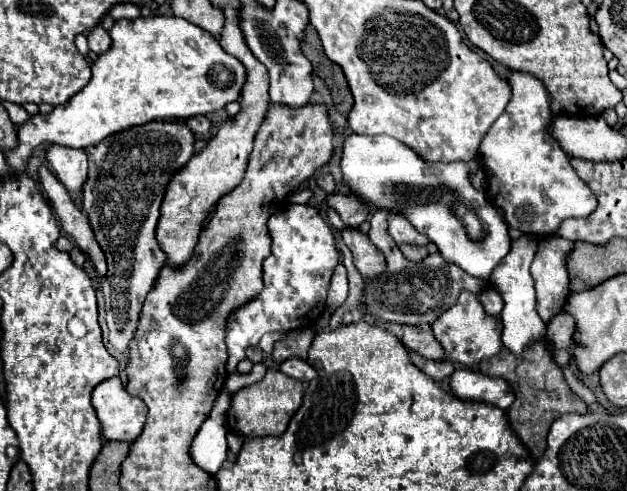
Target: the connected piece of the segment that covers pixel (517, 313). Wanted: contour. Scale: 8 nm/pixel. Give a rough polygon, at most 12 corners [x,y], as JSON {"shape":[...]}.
{"shape":[[538,238],[512,240],[490,282],[504,298],[502,342],[520,354],[546,334],[530,264]]}

